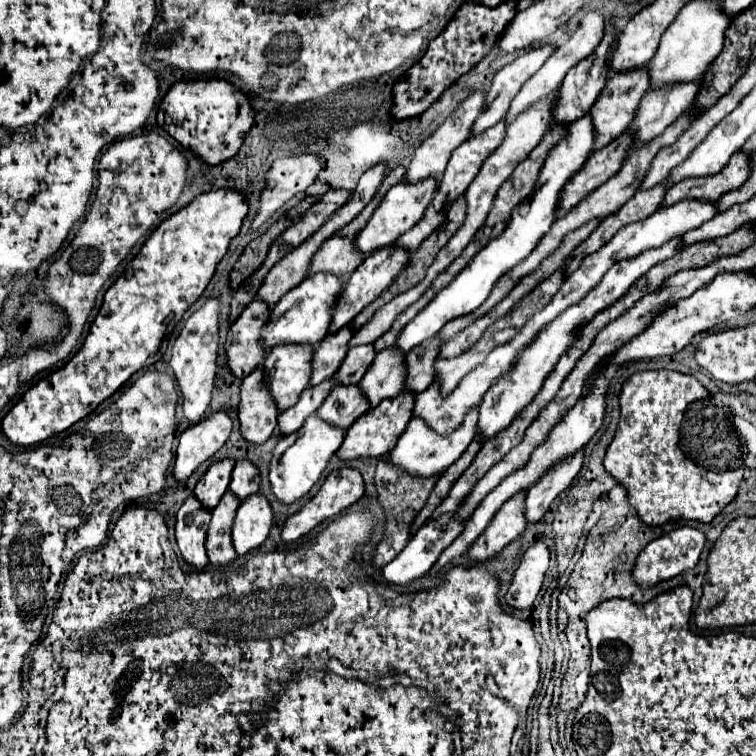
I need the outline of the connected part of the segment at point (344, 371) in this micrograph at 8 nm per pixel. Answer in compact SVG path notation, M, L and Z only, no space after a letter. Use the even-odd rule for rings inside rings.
M361 345L361 347L349 349L345 361L333 375L335 383L337 385L357 385L359 379L365 375L367 367L371 365L373 357L375 357L373 345Z

